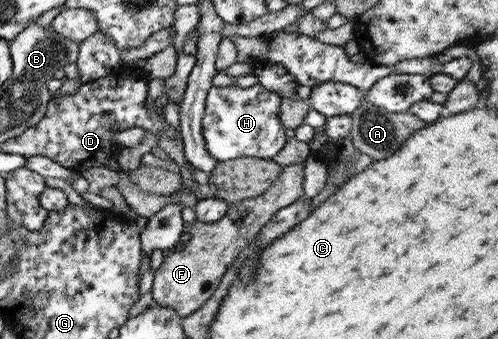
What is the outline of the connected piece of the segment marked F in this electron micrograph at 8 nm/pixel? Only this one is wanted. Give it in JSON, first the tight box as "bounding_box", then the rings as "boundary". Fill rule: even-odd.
{"bounding_box":[152,161,305,319],"boundary":[[[305,161],[284,165],[264,193],[227,204],[224,215],[215,222],[202,223],[195,219],[189,223],[182,243],[173,251],[164,253],[161,264],[153,273],[152,302],[173,309],[180,319],[194,313],[214,293],[223,273],[259,229],[274,213],[301,197],[304,166]]]}

